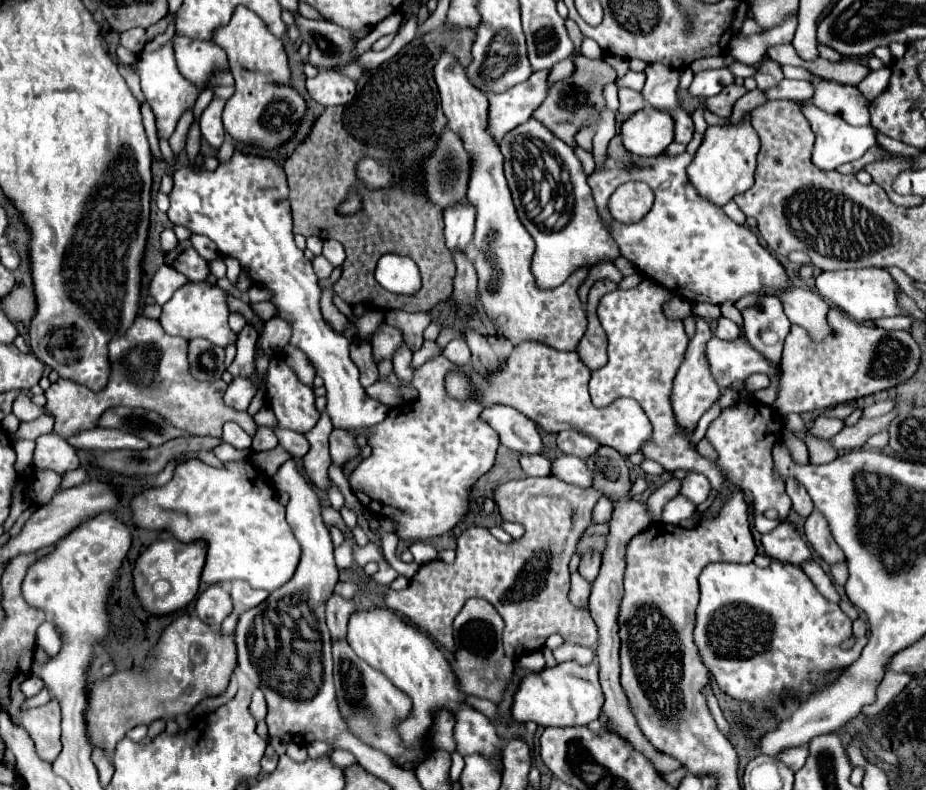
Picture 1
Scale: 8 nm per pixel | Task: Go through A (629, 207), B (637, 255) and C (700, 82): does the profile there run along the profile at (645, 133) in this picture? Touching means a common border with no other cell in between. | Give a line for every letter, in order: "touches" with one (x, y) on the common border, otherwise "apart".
A: apart
B: touches (635, 153)
C: apart

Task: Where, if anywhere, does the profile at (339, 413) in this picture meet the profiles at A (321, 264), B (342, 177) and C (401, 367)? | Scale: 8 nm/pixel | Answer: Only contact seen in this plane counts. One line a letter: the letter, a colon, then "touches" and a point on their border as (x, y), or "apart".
A: touches (314, 271)
B: touches (285, 176)
C: apart

